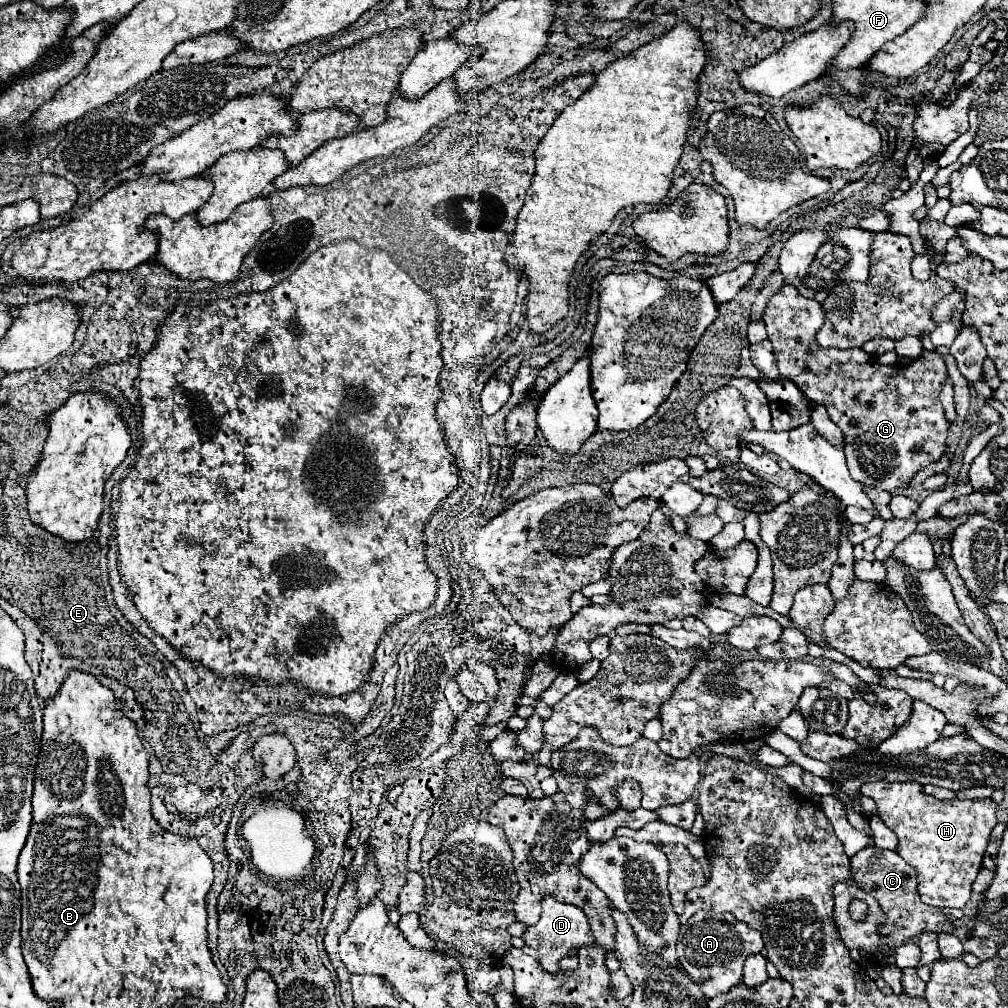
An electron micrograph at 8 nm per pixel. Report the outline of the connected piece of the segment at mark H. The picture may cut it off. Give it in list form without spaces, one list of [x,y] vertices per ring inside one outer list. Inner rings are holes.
[[[876,781],[862,785],[860,791],[876,801],[878,815],[896,833],[896,853],[916,869],[920,899],[934,907],[964,907],[996,825],[996,805],[992,799],[940,801],[924,793],[916,781]],[[912,831],[918,833],[912,837]],[[972,831],[978,831],[978,837]]]

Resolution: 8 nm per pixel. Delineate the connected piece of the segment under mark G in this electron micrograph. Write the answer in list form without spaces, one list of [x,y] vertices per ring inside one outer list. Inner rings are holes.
[[[784,285],[780,291],[776,291],[770,297],[762,319],[766,323],[768,339],[778,359],[780,375],[796,383],[810,401],[824,405],[830,419],[842,429],[846,441],[844,453],[854,481],[868,487],[892,491],[896,487],[906,485],[918,469],[926,467],[930,461],[940,459],[940,455],[946,449],[950,423],[938,399],[942,381],[946,377],[946,365],[938,353],[928,351],[926,355],[918,357],[916,363],[908,363],[908,365],[906,363],[880,365],[864,349],[822,347],[814,341],[814,333],[822,327],[822,321],[826,319],[826,311],[822,309],[822,303],[802,297],[794,289],[794,285]]]

